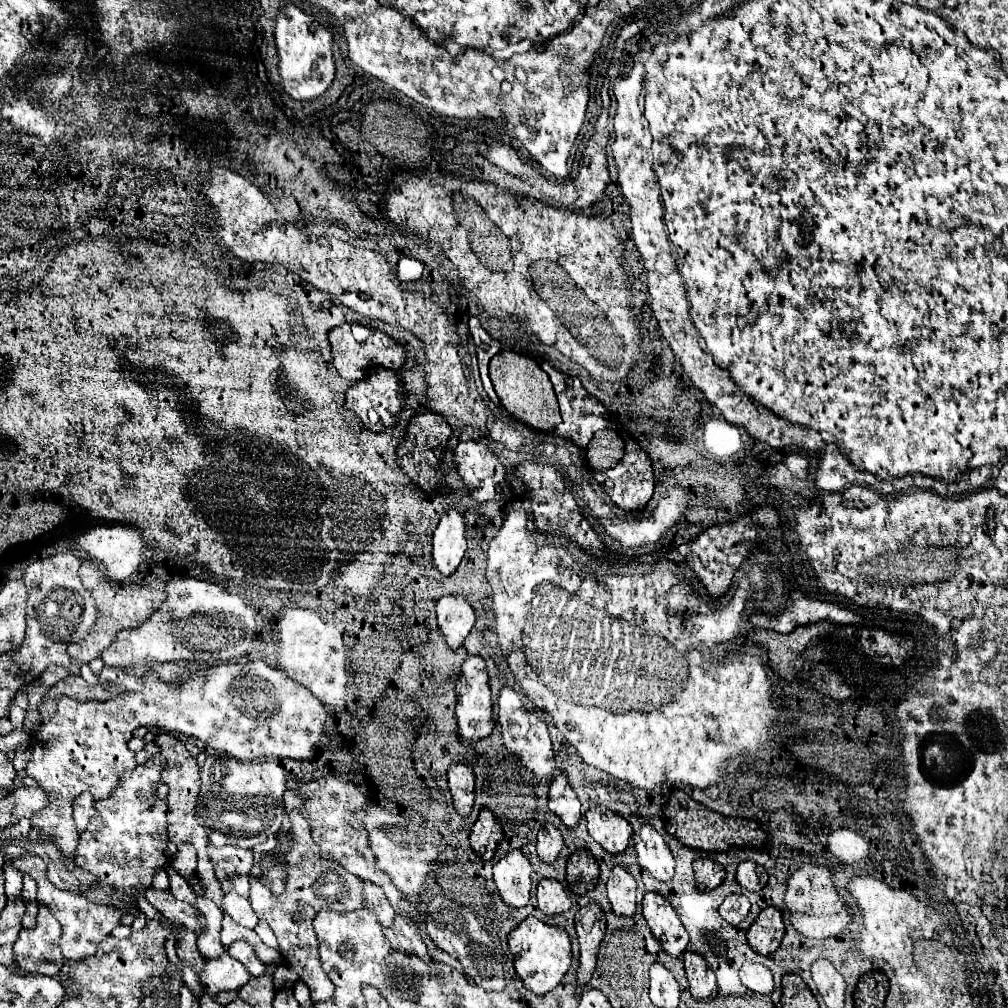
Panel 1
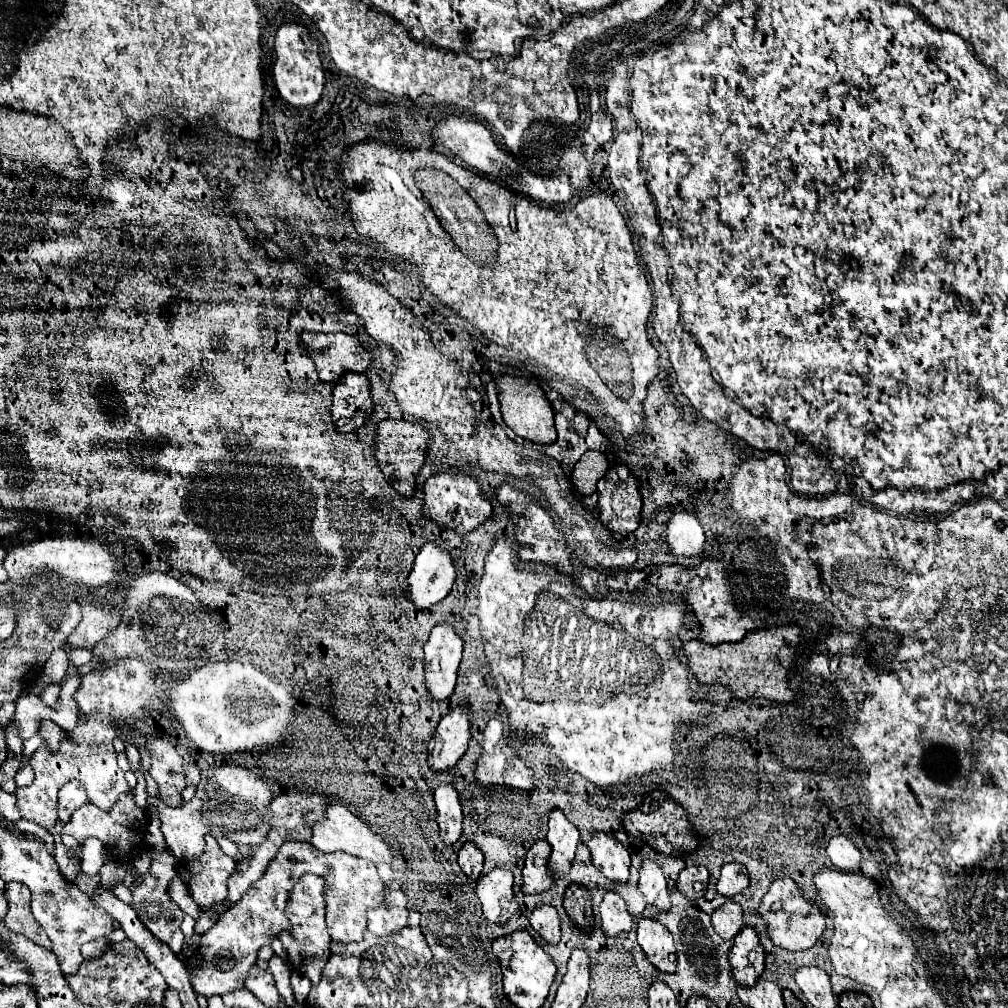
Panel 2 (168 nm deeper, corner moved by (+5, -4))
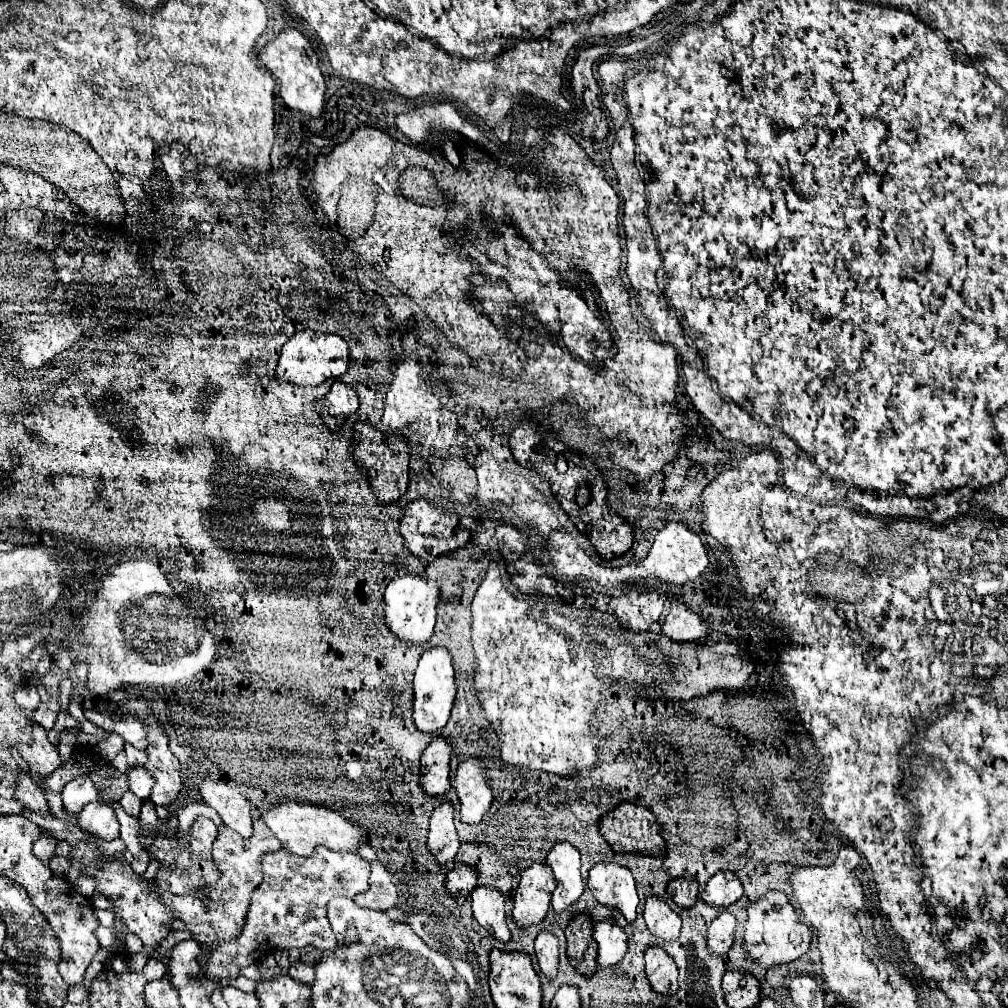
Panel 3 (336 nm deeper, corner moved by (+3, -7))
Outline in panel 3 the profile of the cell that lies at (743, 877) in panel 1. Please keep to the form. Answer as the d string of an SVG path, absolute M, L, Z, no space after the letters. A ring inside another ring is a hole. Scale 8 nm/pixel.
M718 871L708 881L708 885L700 897L704 897L704 901L708 901L710 905L728 907L734 901L738 901L742 897L742 893L744 893L742 881L732 871Z

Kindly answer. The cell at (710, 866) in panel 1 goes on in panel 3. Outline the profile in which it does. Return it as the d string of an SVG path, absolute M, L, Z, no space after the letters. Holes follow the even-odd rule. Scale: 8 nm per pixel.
M678 877L668 883L668 895L674 899L674 903L682 905L694 905L698 901L698 883L690 877Z

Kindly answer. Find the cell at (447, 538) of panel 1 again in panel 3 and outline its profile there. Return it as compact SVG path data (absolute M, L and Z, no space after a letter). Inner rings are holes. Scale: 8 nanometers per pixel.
M400 575L390 581L384 593L386 601L386 623L390 631L394 631L402 641L406 643L424 643L434 629L436 623L436 611L440 603L440 587L436 581L422 577L422 575Z

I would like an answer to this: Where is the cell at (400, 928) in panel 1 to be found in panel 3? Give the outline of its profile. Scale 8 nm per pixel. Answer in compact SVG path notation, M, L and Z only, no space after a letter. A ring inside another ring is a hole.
M372 861L372 873L370 873L370 889L362 895L356 895L356 903L360 907L388 911L390 907L398 905L398 889L390 879L390 873L382 867L380 861Z

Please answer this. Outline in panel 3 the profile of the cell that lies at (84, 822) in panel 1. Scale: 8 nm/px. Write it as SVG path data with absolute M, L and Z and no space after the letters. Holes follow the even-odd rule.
M78 777L70 783L66 783L64 791L62 791L62 801L64 801L64 809L68 815L78 815L82 811L84 805L88 805L90 801L98 799L98 791L94 787L94 783L86 777Z

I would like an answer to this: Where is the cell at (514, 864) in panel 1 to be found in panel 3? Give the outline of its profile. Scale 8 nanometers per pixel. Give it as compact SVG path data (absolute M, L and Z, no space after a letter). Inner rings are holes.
M476 887L470 893L472 899L472 911L474 911L474 919L486 929L490 931L496 939L500 941L508 941L510 939L510 929L506 925L506 913L504 913L504 893L496 891L494 887Z

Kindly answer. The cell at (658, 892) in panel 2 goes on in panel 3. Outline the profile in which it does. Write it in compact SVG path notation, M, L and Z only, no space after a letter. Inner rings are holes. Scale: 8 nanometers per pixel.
M650 895L644 903L644 919L646 919L648 929L656 937L660 937L664 941L678 939L680 925L682 925L680 917L678 917L678 913L674 913L670 909L670 905L664 899L660 899L656 895Z

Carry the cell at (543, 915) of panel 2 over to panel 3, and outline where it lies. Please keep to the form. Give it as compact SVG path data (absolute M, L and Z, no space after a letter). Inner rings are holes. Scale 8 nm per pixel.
M542 929L536 937L536 957L540 963L540 969L548 975L556 975L558 967L558 937L546 929Z

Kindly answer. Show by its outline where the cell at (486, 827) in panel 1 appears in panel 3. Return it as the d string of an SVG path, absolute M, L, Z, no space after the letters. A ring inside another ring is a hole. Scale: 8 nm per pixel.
M454 863L454 869L446 877L446 889L452 897L456 897L458 903L464 903L464 899L470 895L470 891L476 887L476 873L466 863Z

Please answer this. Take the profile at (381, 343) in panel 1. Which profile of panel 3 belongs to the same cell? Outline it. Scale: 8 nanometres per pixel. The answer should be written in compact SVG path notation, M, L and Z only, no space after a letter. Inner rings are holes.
M306 329L294 333L288 339L288 343L282 347L280 363L276 367L276 377L296 385L320 385L330 377L336 379L344 375L348 371L348 365L350 365L350 351L340 335Z

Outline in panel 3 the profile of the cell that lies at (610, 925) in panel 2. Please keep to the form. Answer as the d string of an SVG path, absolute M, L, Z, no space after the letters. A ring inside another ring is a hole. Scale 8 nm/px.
M608 917L596 923L594 939L598 943L598 965L600 967L616 965L628 949L628 935L616 923L614 917Z

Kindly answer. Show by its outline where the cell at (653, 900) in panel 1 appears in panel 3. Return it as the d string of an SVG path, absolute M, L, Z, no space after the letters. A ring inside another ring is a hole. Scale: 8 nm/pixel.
M648 945L644 951L646 975L654 991L670 995L678 991L678 967L674 959L658 945Z

